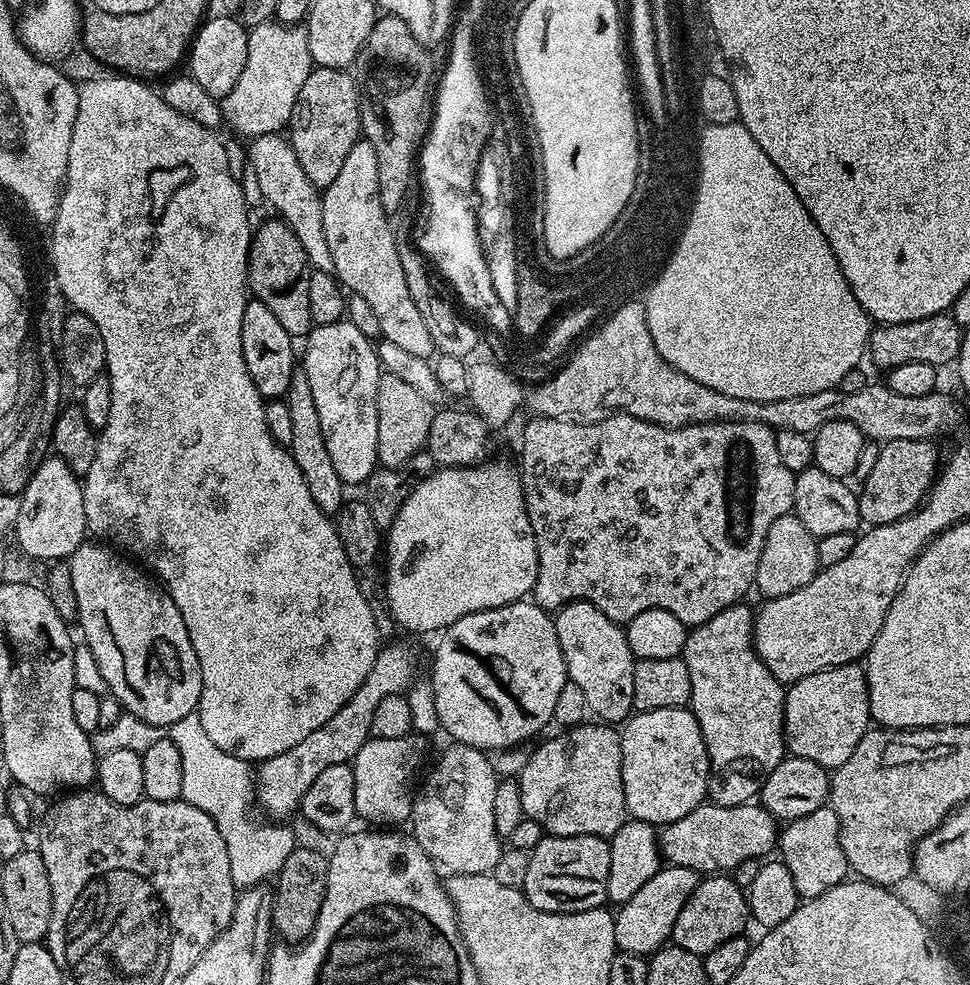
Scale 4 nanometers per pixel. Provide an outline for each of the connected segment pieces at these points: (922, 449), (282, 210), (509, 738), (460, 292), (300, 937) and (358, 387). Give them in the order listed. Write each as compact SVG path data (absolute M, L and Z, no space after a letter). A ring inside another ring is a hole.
M895 440L880 445L874 470L859 485L860 518L865 525L875 526L901 520L924 503L942 467L942 456L936 453L932 440Z
M279 133L253 137L249 144L252 154L250 164L261 194L279 211L279 217L294 230L307 254L309 265L315 271L333 273L334 260L330 255L322 221L322 196L306 177L292 145Z
M516 600L506 606L466 614L466 618L458 618L458 622L444 629L439 640L430 683L441 729L448 731L455 743L481 750L512 748L553 723L558 696L569 681L568 671L562 646L558 646L556 621L535 602Z
M455 27L450 32L451 44L452 54L434 92L434 111L418 157L418 184L424 187L424 204L428 207L424 241L419 241L418 247L456 291L455 299L483 321L486 312L482 313L482 308L492 308L492 284L485 271L486 261L480 260L476 238L472 238L472 222L466 216L464 200L472 194L472 168L476 168L476 152L484 142L484 132L488 132L488 116L484 116L484 96L480 96L476 72L472 72L472 60L468 60L468 43Z
M296 846L275 877L272 927L281 941L296 946L311 936L328 889L328 856L316 848Z
M346 318L333 324L318 324L303 341L302 367L306 382L314 393L314 406L318 406L318 419L322 422L322 438L326 438L326 450L338 478L345 486L367 485L368 479L378 467L378 382L382 375L380 360L376 357L373 341L358 326Z

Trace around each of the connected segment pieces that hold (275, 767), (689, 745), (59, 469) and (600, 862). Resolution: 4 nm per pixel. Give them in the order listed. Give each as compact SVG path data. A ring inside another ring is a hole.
M392 644L389 648L388 645L381 647L380 651L376 653L376 661L370 670L370 674L366 674L364 685L352 695L352 700L346 702L346 706L342 706L342 710L338 710L338 714L334 714L334 718L330 718L330 722L326 722L326 726L322 726L318 730L314 730L314 734L302 738L302 742L298 742L298 746L290 746L290 750L263 761L259 765L258 779L255 781L255 799L258 801L259 807L264 807L269 812L267 815L272 818L288 816L292 811L296 812L301 807L303 796L322 770L329 769L336 763L347 764L355 761L358 750L362 749L363 744L370 737L370 722L374 722L374 710L382 702L382 698L407 693L417 676L416 656L406 645Z
M688 708L636 712L628 717L620 732L622 746L622 790L626 794L629 817L653 826L678 822L698 805L708 800L708 774L712 764L708 760L702 730Z
M55 454L45 456L44 460L34 470L34 474L26 482L23 492L19 493L20 509L15 509L14 530L16 530L16 544L26 555L47 562L66 560L78 550L80 544L85 543L88 523L86 522L86 506L84 505L84 486L81 477L75 476L62 462L62 458Z
M549 836L534 846L530 853L530 867L526 869L524 897L538 910L547 912L581 912L599 908L608 900L610 878L609 841L602 836Z

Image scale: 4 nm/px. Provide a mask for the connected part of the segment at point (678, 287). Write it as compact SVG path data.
M737 122L711 124L707 132L703 140L706 154L704 180L700 183L700 204L696 204L692 228L688 228L688 236L684 236L684 244L680 244L680 252L676 252L676 260L672 260L672 266L668 272L664 272L664 279L660 280L652 293L653 307L649 309L651 323L648 329L650 338L654 338L654 346L658 346L658 354L662 354L670 366L694 378L694 382L702 382L702 386L710 386L710 390L718 390L718 394L730 394L730 398L746 398L750 402L778 402L778 398L802 398L806 394L822 394L831 388L838 389L839 382L850 370L861 367L874 322L866 310L858 306L858 298L854 298L854 290L850 290L838 266L838 258L834 258L830 242L826 242L826 234L818 230L814 218L810 218L806 206L802 206L798 194L794 194L794 186L790 186L782 170L778 170L778 166L766 158L766 153L762 151L762 146L758 146L758 142L754 142L750 130Z

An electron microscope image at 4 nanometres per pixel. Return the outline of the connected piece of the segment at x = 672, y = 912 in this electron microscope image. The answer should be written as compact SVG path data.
M662 866L634 898L615 909L614 938L619 951L649 957L652 953L665 947L672 939L674 922L678 922L678 914L682 914L682 906L694 894L700 885L701 877L694 870Z

